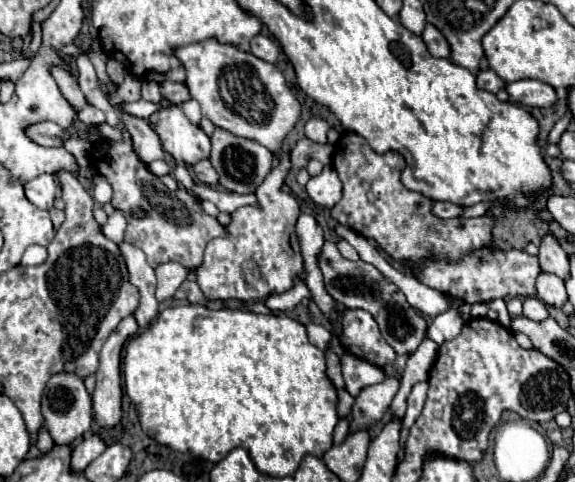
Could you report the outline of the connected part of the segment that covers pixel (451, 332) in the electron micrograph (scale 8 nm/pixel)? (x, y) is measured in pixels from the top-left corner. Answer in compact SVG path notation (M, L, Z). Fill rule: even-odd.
M446 295L446 299L450 303L448 309L444 313L436 315L432 319L430 327L428 327L428 337L432 341L436 341L438 345L444 343L444 341L448 341L448 339L454 339L460 333L460 329L464 327L464 319L462 319L462 315L458 311L464 301L460 301L456 297L450 297L450 295Z

